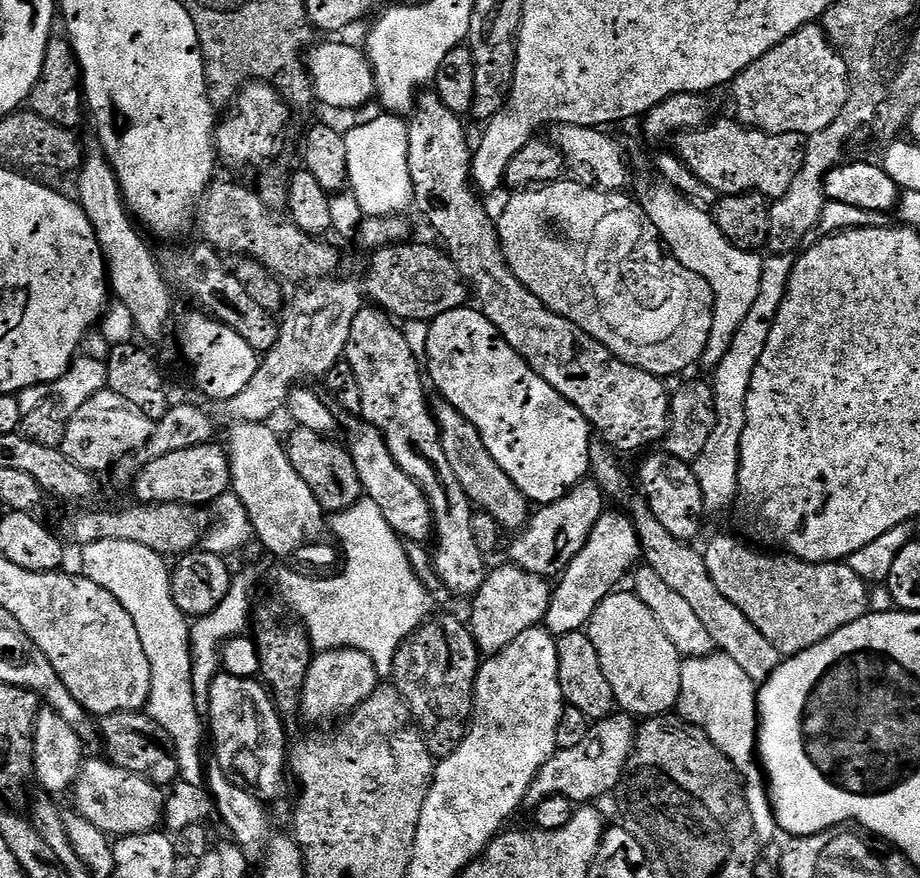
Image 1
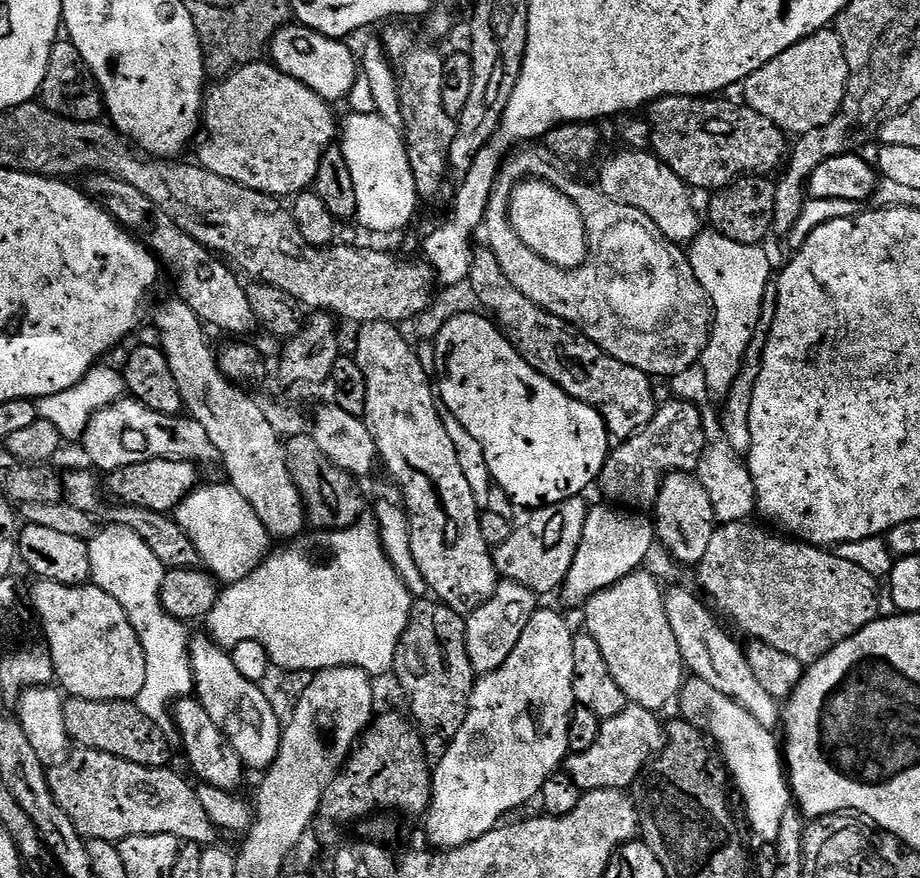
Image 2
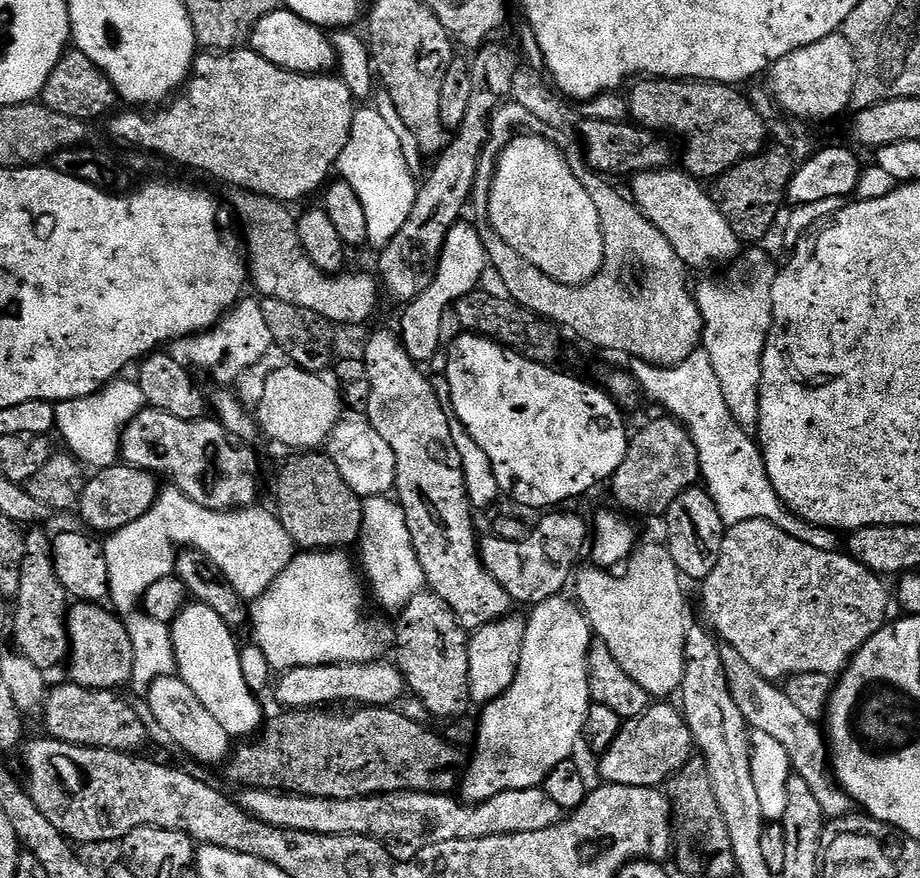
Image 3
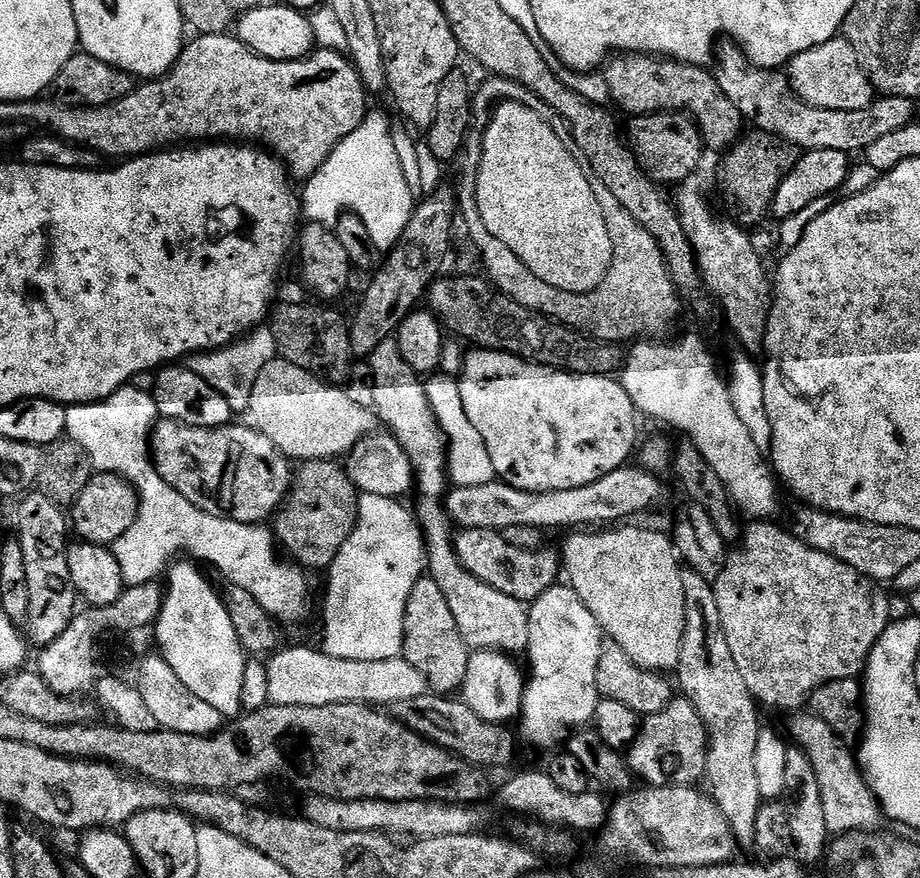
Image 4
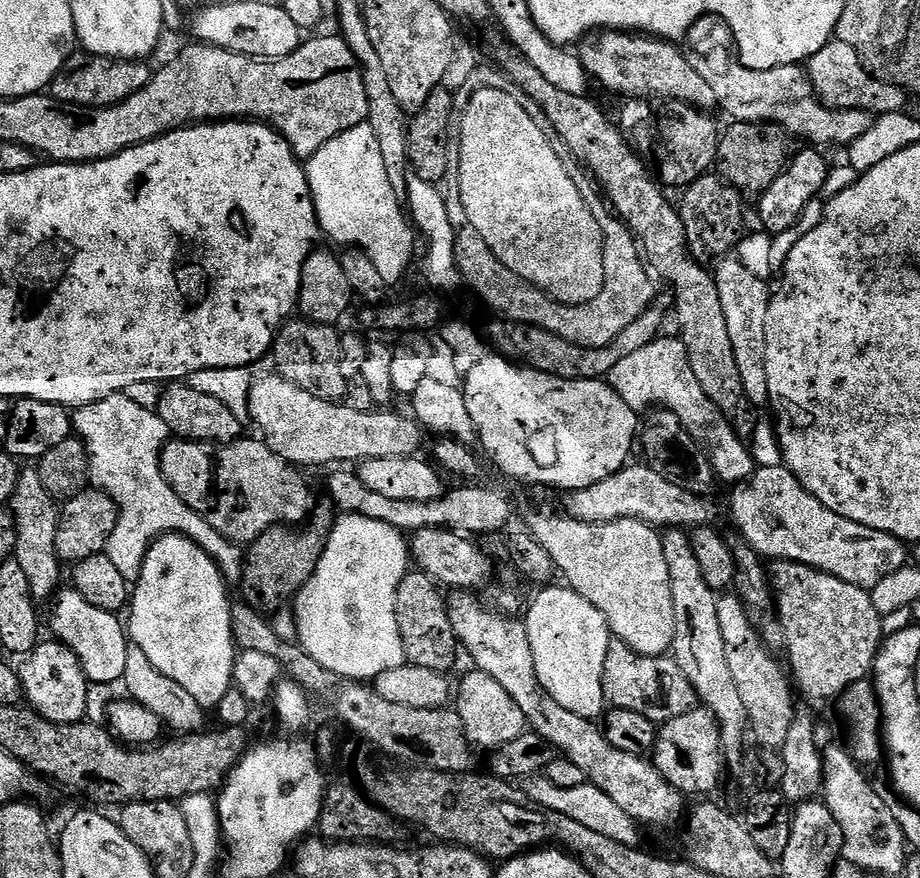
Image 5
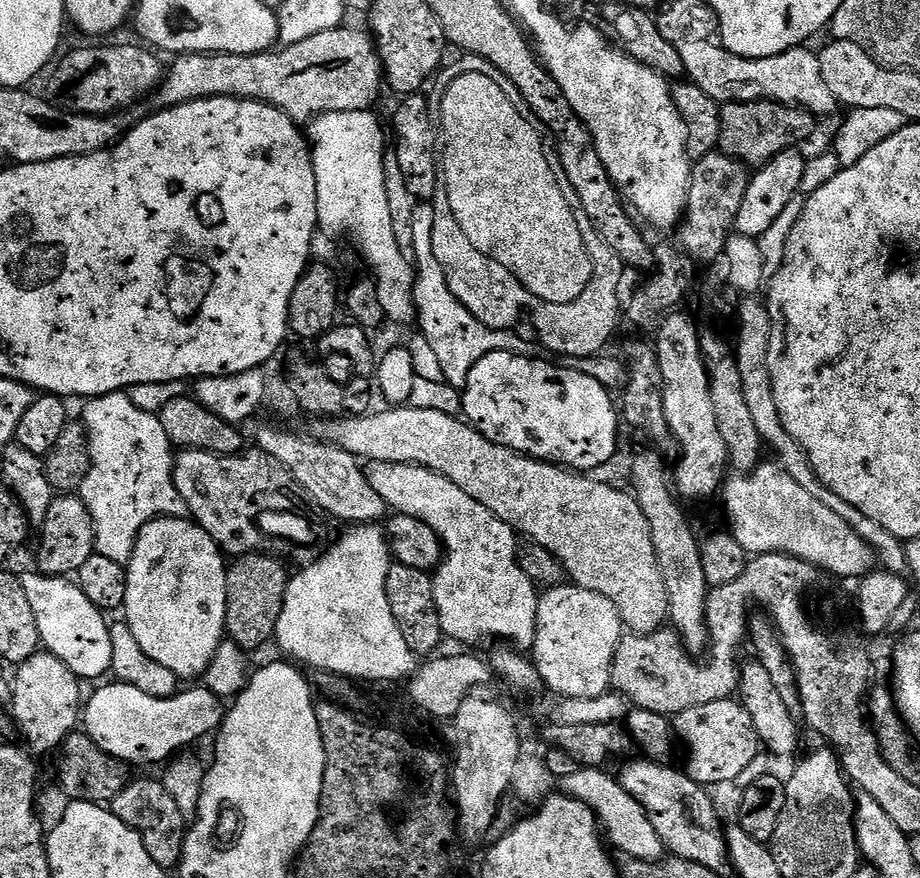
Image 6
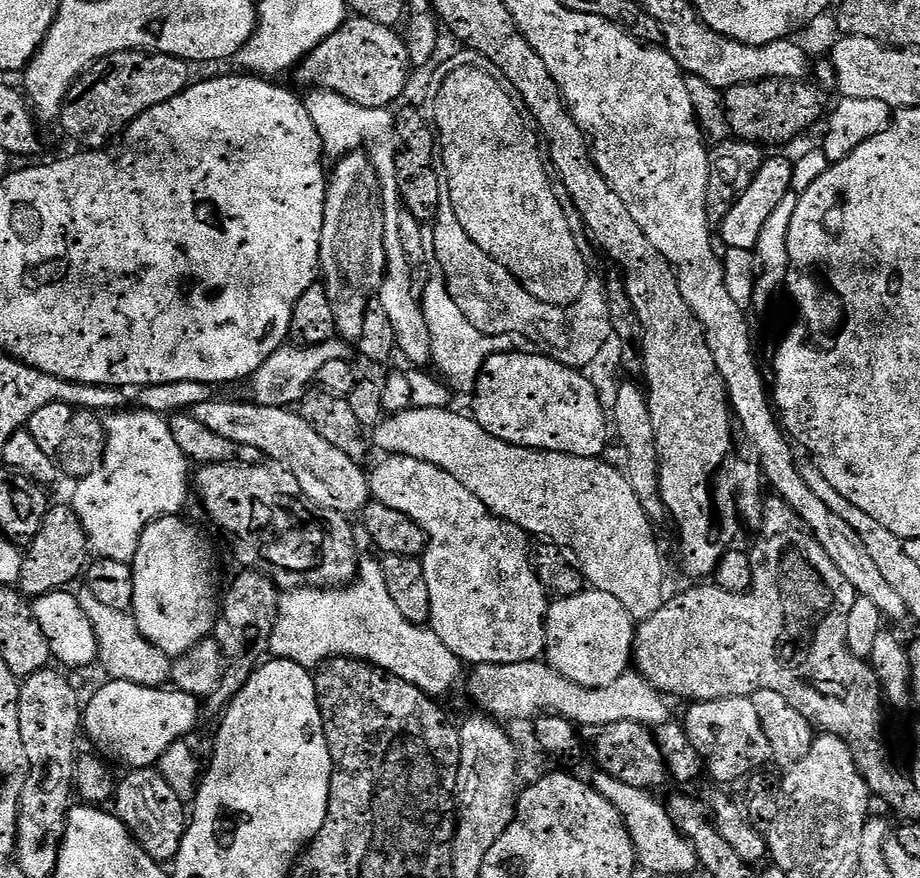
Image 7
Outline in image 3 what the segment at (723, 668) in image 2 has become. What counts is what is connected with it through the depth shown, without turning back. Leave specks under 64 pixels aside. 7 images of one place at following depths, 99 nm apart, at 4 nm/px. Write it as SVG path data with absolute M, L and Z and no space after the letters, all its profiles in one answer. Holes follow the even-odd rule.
M745 667L744 672L728 672L728 685L730 694L734 698L734 706L748 723L749 729L756 729L780 742L785 747L791 760L791 771L805 785L807 791L814 794L814 800L821 806L825 817L835 822L853 807L854 801L845 794L843 788L834 782L830 771L830 748L826 743L825 733L787 696L786 693L776 689L771 681L763 680L753 668Z

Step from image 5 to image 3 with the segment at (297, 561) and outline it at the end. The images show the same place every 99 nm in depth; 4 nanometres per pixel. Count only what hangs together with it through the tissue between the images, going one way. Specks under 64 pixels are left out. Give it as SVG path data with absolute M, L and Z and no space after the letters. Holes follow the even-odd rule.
M306 452L303 454L296 454L296 456L290 459L284 466L280 478L278 480L278 509L276 509L276 515L283 524L283 528L288 534L290 534L293 543L304 549L305 551L325 551L325 550L340 550L348 548L350 544L355 545L360 538L361 530L364 528L364 509L363 501L361 497L354 494L353 490L342 478L340 471L337 470L337 466L326 454L320 452Z

